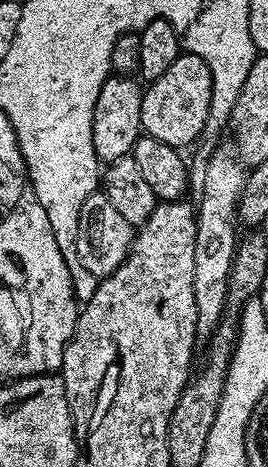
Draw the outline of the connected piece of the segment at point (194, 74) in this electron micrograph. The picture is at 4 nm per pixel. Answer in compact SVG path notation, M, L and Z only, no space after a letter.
M181 53L174 61L174 65L170 65L170 69L166 69L166 73L162 73L162 77L151 80L144 87L144 100L142 101L143 134L154 137L171 147L184 149L187 143L195 144L199 140L202 129L208 120L211 104L212 74L206 65L206 61L202 61L202 57L197 55Z

